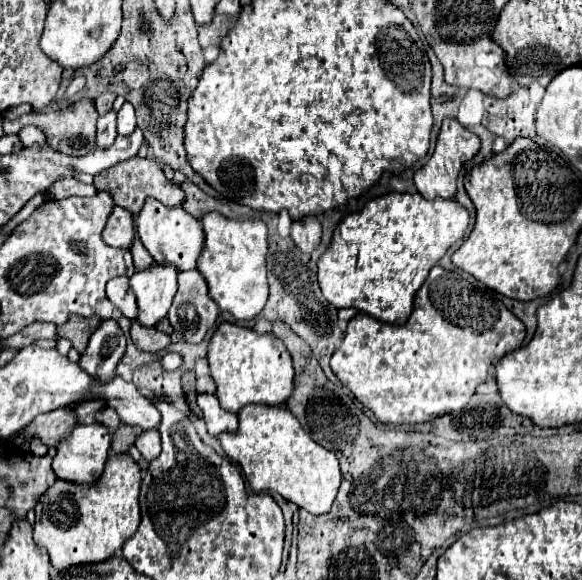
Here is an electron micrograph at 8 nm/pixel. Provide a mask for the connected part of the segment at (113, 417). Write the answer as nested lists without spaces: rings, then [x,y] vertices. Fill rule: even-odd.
[[[105,407],[103,411],[99,411],[99,413],[95,415],[95,419],[97,419],[99,423],[103,423],[105,427],[109,427],[111,431],[115,431],[117,425],[119,425],[119,415],[117,415],[111,407]]]

